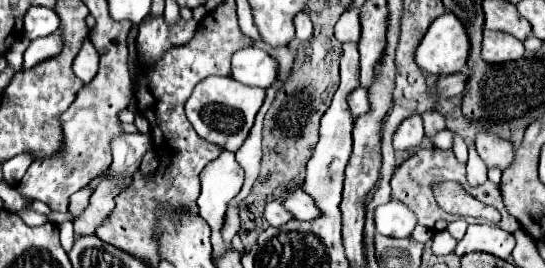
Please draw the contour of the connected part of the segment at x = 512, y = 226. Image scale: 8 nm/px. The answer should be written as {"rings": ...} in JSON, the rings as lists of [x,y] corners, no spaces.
{"rings":[[[431,148],[431,150],[419,150],[415,154],[411,154],[401,166],[395,168],[393,176],[391,176],[391,198],[393,200],[399,200],[403,202],[409,210],[415,212],[417,216],[417,224],[423,224],[427,226],[429,230],[445,230],[451,222],[459,220],[461,216],[457,214],[447,214],[439,208],[437,200],[435,200],[435,194],[433,194],[433,184],[439,184],[439,182],[447,182],[447,180],[457,180],[471,196],[475,196],[479,202],[487,204],[487,206],[495,206],[503,220],[499,222],[499,228],[501,230],[507,230],[507,232],[515,232],[521,228],[521,224],[505,210],[503,202],[501,202],[501,194],[499,194],[499,188],[493,184],[493,182],[485,182],[481,186],[471,186],[467,182],[467,164],[459,162],[453,154],[453,150],[437,150],[437,148]]]}

